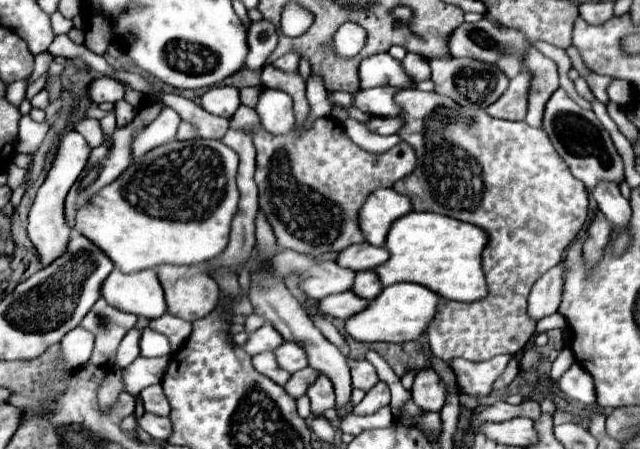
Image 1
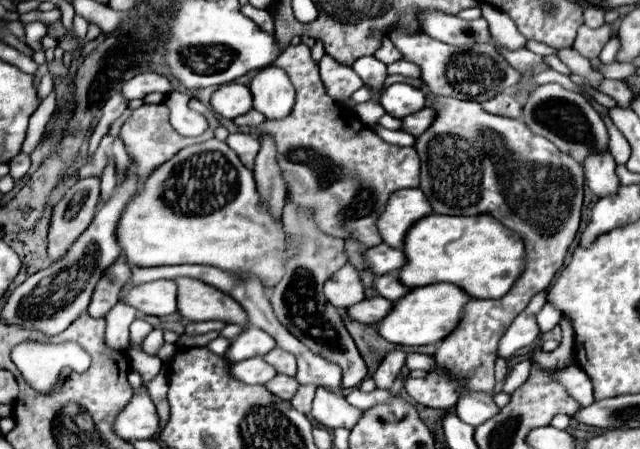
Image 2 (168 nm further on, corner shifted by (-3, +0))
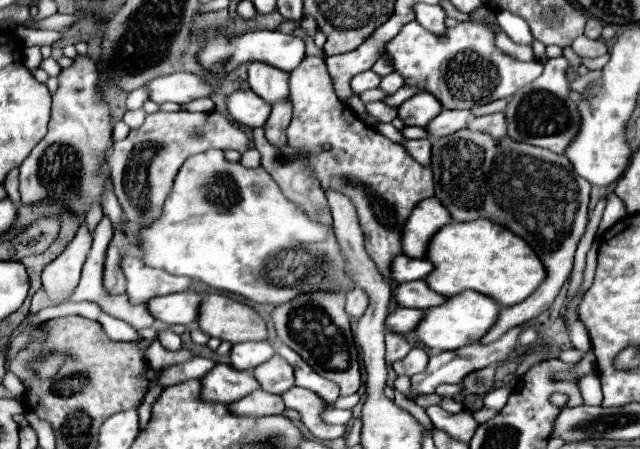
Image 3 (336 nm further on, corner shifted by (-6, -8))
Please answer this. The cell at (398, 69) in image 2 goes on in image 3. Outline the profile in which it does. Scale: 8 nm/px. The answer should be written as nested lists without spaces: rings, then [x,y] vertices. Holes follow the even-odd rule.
[[[392,72],[392,74],[388,74],[388,76],[384,76],[382,78],[382,82],[380,82],[380,88],[382,88],[382,92],[386,92],[386,94],[394,94],[398,88],[402,88],[404,86],[404,80],[402,80],[402,76],[398,74],[398,72]]]

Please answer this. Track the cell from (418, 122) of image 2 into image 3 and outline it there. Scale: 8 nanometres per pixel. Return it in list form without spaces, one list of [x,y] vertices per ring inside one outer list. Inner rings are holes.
[[[442,110],[430,124],[428,124],[428,132],[432,138],[440,138],[440,136],[448,136],[454,134],[462,128],[466,128],[468,120],[474,118],[474,114],[470,110]]]

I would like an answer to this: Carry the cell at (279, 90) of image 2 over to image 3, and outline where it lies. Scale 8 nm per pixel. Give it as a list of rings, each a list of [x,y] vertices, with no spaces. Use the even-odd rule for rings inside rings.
[[[248,64],[248,82],[250,88],[268,104],[290,96],[288,72],[282,72],[270,64]]]

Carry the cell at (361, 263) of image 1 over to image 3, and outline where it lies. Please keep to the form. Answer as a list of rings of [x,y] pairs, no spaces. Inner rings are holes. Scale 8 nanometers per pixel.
[[[398,256],[392,262],[392,276],[396,282],[410,282],[410,280],[422,280],[434,270],[432,262],[422,258],[422,260],[410,260],[408,256]]]

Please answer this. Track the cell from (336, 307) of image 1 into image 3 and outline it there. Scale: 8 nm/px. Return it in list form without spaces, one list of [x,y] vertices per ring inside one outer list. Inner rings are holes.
[[[398,308],[394,314],[386,318],[386,326],[394,332],[410,334],[414,332],[414,324],[422,320],[422,310],[412,310],[412,308]]]

